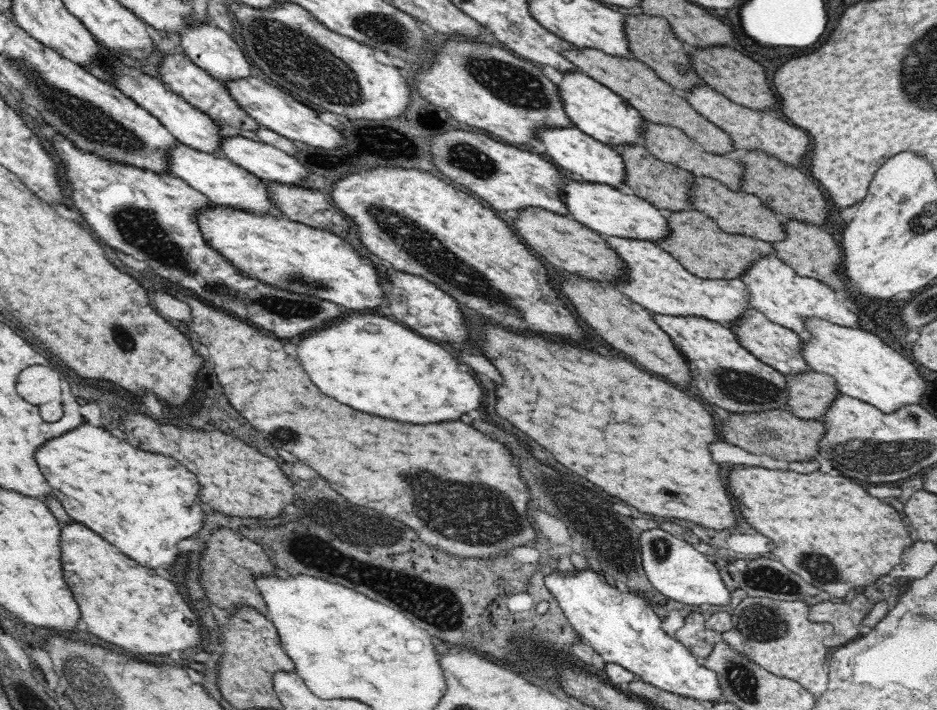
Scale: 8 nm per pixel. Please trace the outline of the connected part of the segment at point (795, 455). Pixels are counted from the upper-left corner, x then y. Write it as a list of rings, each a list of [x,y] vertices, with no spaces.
[[[772,409],[760,412],[729,413],[720,424],[720,438],[755,455],[766,455],[786,462],[817,460],[818,441],[825,435],[820,420],[802,419],[789,411]]]

